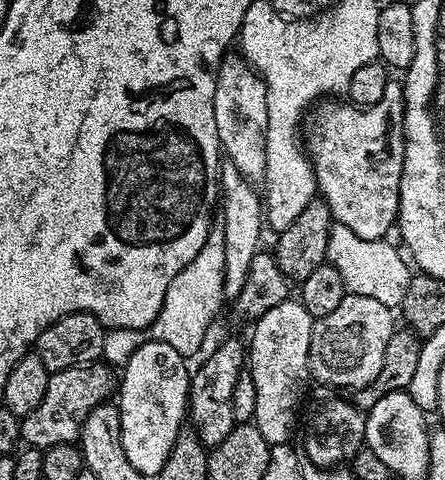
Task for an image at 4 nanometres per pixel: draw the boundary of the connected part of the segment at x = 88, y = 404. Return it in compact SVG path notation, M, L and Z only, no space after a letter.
M102 362L88 364L85 368L69 368L52 372L48 390L44 390L44 399L40 401L40 406L36 406L32 414L21 417L22 440L29 447L39 450L75 443L82 435L84 418L92 414L96 405L107 403L115 388L115 373Z

